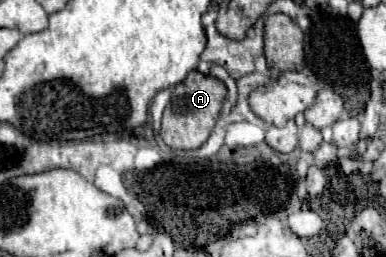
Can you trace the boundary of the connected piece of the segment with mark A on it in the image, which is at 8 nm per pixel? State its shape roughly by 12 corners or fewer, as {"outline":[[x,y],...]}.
{"outline":[[189,72],[165,106],[161,138],[171,148],[205,144],[227,88]]}

